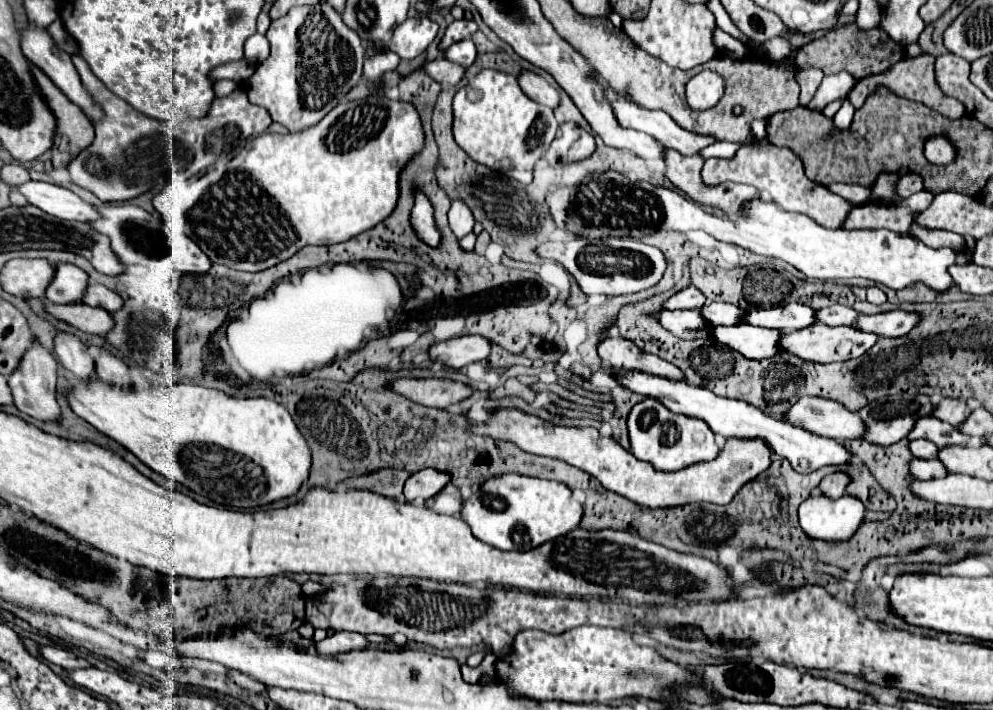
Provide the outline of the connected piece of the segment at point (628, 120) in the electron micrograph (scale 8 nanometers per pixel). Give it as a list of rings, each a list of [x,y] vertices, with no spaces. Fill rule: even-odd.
[[[612,87],[606,89],[606,97],[610,99],[622,127],[648,133],[656,141],[660,141],[666,149],[676,149],[684,155],[696,155],[700,149],[716,143],[714,137],[682,137],[682,133],[676,133],[676,131],[682,131],[680,127],[666,125],[666,113],[648,111],[628,101],[624,95],[616,93]]]

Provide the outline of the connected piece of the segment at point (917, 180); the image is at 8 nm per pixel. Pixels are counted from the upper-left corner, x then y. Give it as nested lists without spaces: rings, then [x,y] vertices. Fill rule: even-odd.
[[[906,173],[906,175],[900,175],[898,177],[898,183],[896,183],[896,193],[900,197],[910,197],[912,193],[918,193],[922,191],[922,177],[916,175],[916,173]]]

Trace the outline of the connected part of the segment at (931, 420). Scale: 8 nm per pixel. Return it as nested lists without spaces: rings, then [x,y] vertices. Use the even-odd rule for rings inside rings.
[[[920,417],[920,421],[916,421],[916,429],[908,433],[908,439],[928,439],[942,449],[944,445],[968,445],[970,437],[936,417]]]

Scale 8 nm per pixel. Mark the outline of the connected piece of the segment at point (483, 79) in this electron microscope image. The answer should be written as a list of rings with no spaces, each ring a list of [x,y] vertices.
[[[484,69],[454,95],[452,111],[454,139],[476,163],[496,169],[522,185],[532,183],[534,163],[546,153],[558,129],[552,109],[526,97],[516,77]]]

